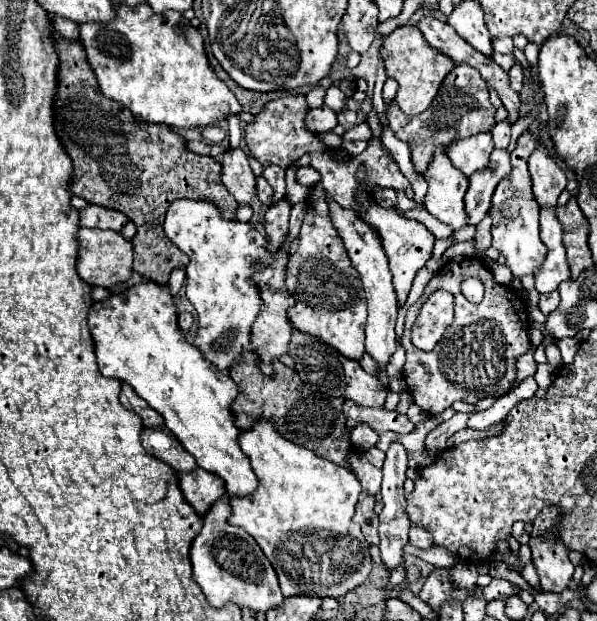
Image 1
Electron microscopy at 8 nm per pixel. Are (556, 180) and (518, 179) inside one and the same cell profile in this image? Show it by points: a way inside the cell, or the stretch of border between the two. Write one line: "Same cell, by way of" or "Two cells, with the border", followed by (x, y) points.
Two cells, with the border (538, 145), (536, 147), (536, 150), (530, 155), (528, 167), (529, 174), (531, 177), (531, 194), (534, 196), (535, 204), (538, 204), (541, 210)

